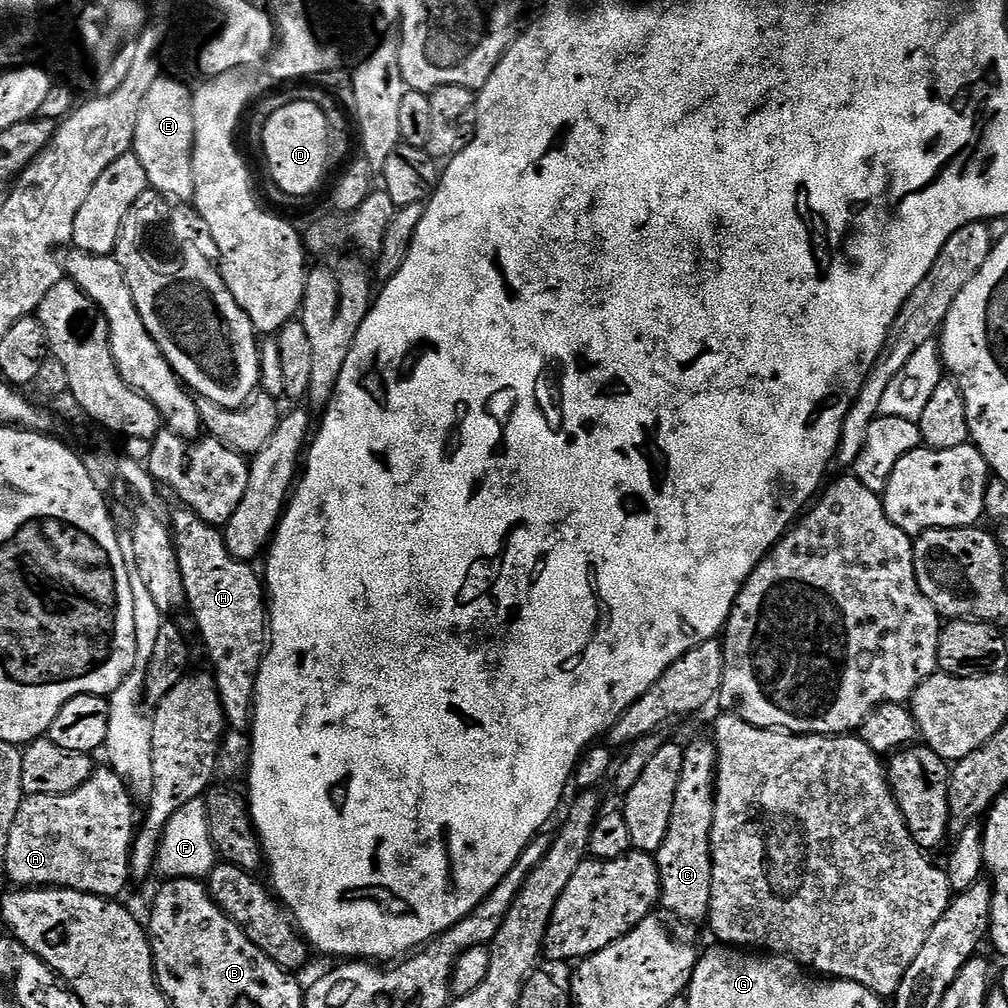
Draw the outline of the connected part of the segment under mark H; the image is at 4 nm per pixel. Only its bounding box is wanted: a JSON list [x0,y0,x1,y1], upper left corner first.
[170,506,270,733]

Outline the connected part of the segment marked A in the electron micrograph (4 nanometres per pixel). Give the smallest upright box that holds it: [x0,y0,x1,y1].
[3,767,138,898]

